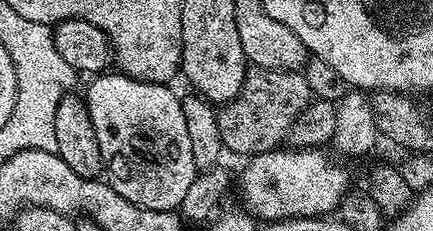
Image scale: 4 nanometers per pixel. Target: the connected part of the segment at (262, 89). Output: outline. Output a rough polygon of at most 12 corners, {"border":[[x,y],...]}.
{"border":[[247,72],[218,109],[223,150],[279,148],[310,106],[305,72]]}

